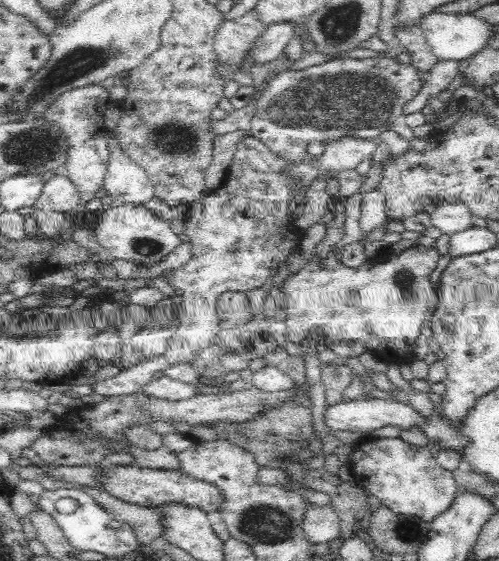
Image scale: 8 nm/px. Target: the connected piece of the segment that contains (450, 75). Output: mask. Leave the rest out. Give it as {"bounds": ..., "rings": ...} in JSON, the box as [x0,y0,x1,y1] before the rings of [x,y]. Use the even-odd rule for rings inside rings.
{"bounds":[402,60,459,115],"rings":[[[458,60],[439,61],[427,74],[426,83],[421,86],[419,92],[407,104],[403,104],[402,115],[421,111],[431,94],[438,96],[446,94],[450,82],[457,76],[459,76]]]}

